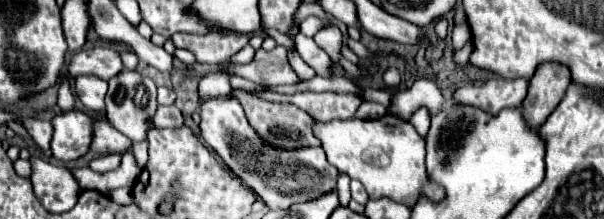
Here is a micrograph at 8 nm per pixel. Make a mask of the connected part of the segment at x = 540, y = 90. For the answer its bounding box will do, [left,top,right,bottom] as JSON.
[520,62,570,128]

